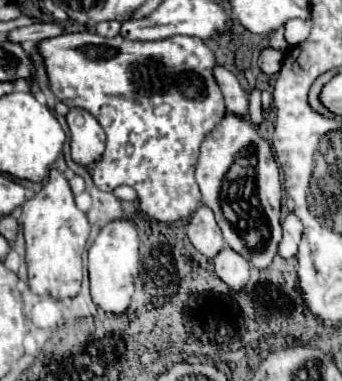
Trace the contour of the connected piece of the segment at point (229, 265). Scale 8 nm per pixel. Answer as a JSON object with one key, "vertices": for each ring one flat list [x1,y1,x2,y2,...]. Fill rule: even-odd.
{"vertices":[[225,247,221,249,213,259,215,273,231,287,231,289,243,289,249,281,249,269,251,265,241,257,239,253,233,253,233,249]]}

